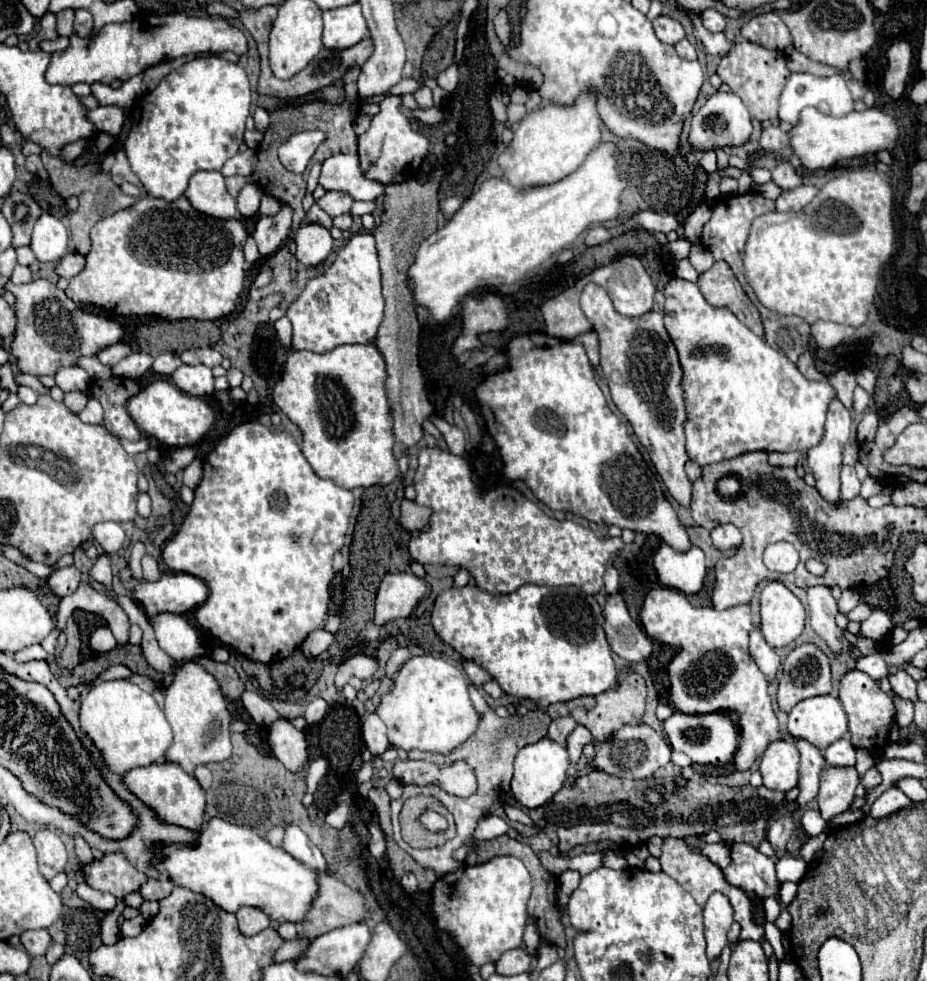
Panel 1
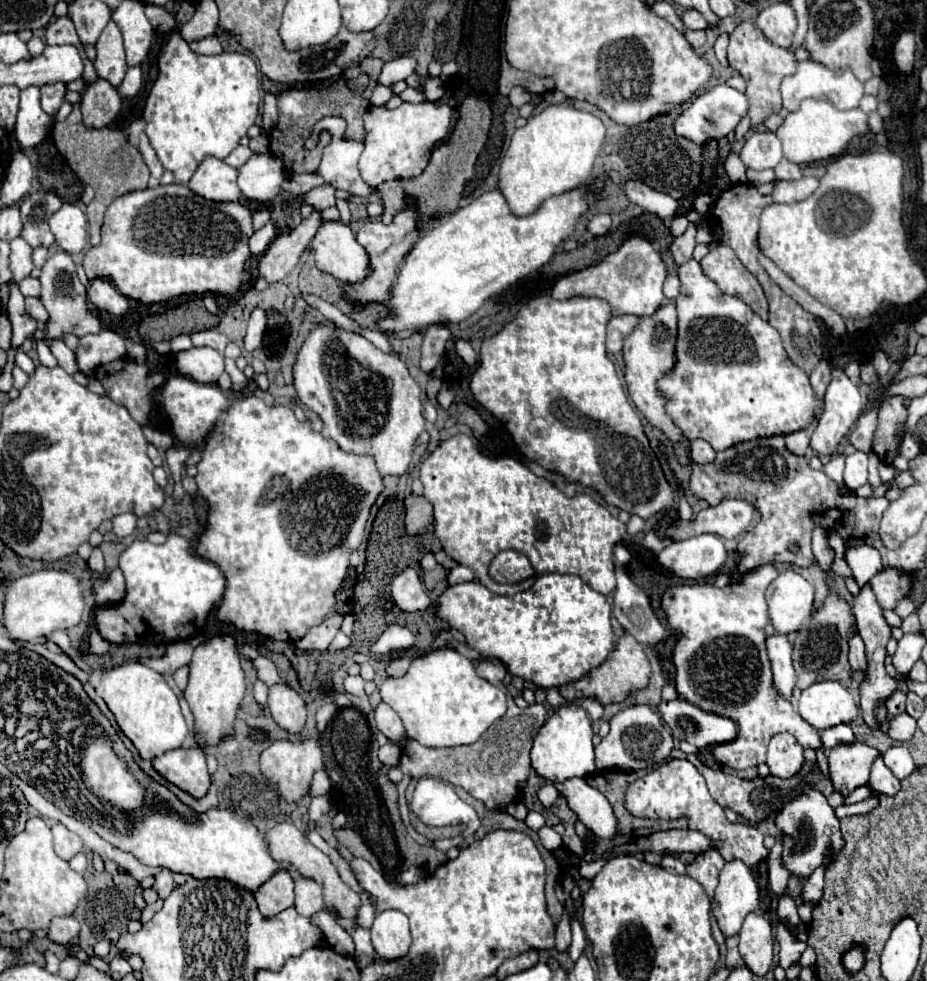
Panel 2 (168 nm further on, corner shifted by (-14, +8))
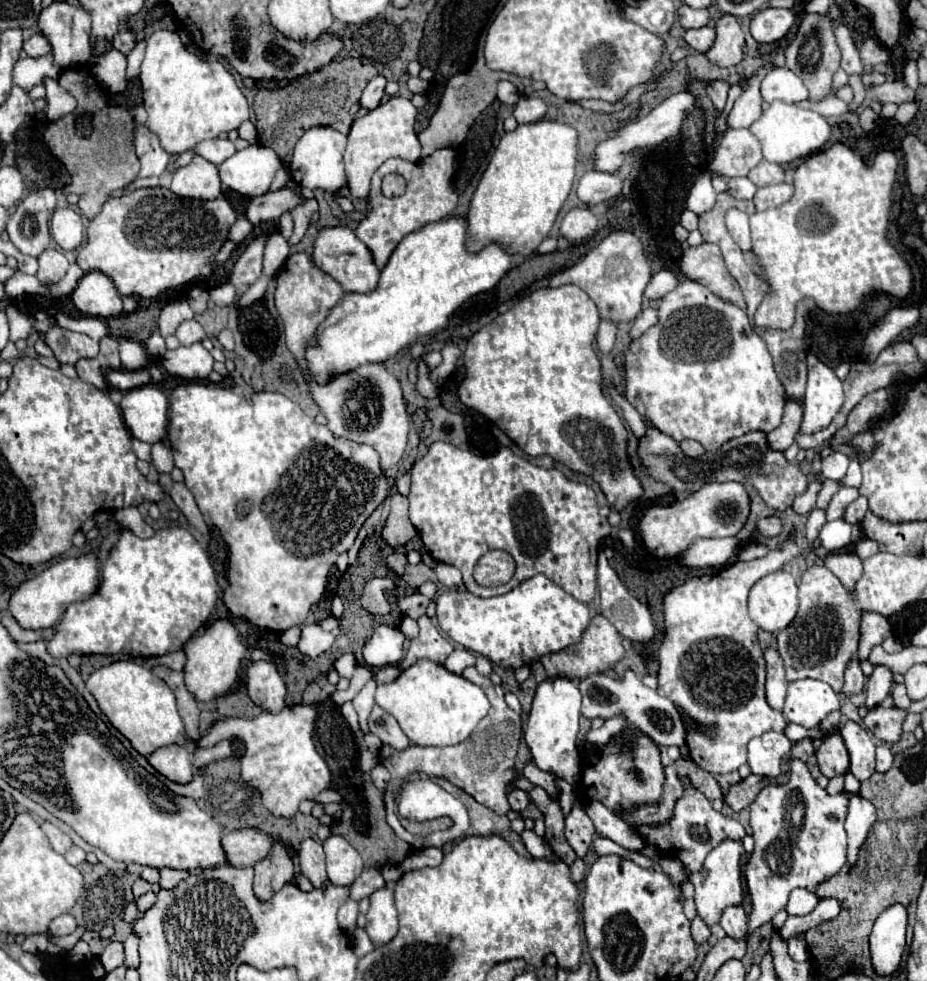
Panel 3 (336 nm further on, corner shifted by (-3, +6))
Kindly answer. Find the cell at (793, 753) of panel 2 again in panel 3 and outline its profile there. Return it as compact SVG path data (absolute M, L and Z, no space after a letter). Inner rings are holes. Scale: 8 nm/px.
M768 731L748 743L748 765L754 775L778 777L782 773L782 757L790 751L790 741L784 733Z

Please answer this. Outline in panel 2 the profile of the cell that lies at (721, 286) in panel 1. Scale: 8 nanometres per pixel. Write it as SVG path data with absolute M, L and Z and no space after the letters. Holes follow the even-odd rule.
M717 245L701 259L703 273L713 279L719 289L727 295L733 295L745 301L761 319L767 319L767 299L759 281L741 265L737 255L729 245Z

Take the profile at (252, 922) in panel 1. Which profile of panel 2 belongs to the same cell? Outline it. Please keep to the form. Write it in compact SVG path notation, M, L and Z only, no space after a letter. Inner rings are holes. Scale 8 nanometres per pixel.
M279 869L269 877L257 891L255 899L259 905L259 911L265 917L273 917L281 913L283 909L293 905L293 875L287 869Z

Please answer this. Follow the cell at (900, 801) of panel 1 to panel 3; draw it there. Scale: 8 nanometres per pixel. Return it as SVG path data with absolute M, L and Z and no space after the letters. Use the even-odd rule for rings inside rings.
M848 721L840 735L844 737L844 743L848 747L850 753L850 773L858 779L858 781L866 781L872 777L872 773L876 771L876 747L870 739L870 735L854 721Z

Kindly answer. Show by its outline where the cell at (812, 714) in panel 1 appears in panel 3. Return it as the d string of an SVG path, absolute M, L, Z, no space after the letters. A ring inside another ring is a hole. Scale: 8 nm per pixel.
M800 679L788 683L784 717L802 727L816 727L832 711L840 709L838 693L824 681Z

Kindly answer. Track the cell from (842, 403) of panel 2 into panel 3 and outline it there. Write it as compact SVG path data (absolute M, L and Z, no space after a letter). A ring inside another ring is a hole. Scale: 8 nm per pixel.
M808 353L808 383L804 395L804 423L800 431L810 435L826 429L844 403L842 381L836 373Z

